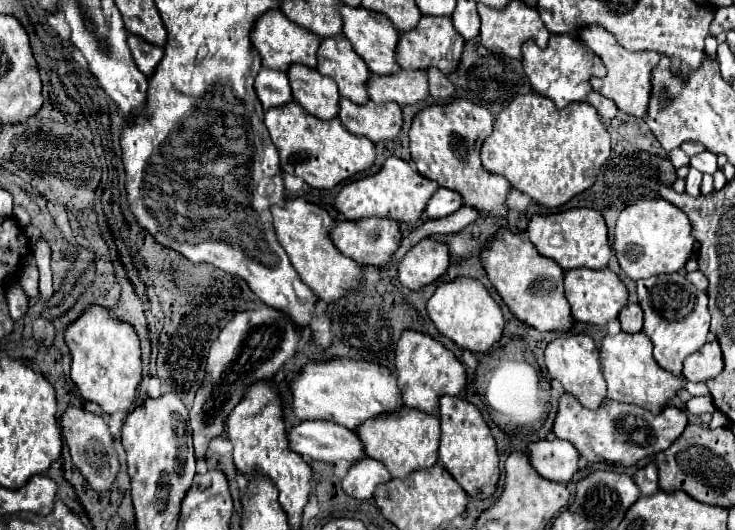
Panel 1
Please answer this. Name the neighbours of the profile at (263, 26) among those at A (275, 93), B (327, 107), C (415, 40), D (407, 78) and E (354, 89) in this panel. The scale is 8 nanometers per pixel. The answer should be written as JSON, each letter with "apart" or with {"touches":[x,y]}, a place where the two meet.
{"A":{"touches":[275,70]},"B":{"touches":[300,65]},"C":"apart","D":"apart","E":{"touches":[316,53]}}

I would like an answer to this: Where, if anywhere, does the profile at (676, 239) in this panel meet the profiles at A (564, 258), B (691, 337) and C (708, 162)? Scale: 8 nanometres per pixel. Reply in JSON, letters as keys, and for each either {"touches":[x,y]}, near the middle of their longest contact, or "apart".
{"A":{"touches":[611,247]},"B":{"touches":[659,274]},"C":"apart"}

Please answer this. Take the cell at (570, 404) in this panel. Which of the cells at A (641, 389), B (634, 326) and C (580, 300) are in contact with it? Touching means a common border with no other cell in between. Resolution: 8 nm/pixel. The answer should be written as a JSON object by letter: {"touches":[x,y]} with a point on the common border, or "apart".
{"A":{"touches":[638,406]},"B":"apart","C":"apart"}

